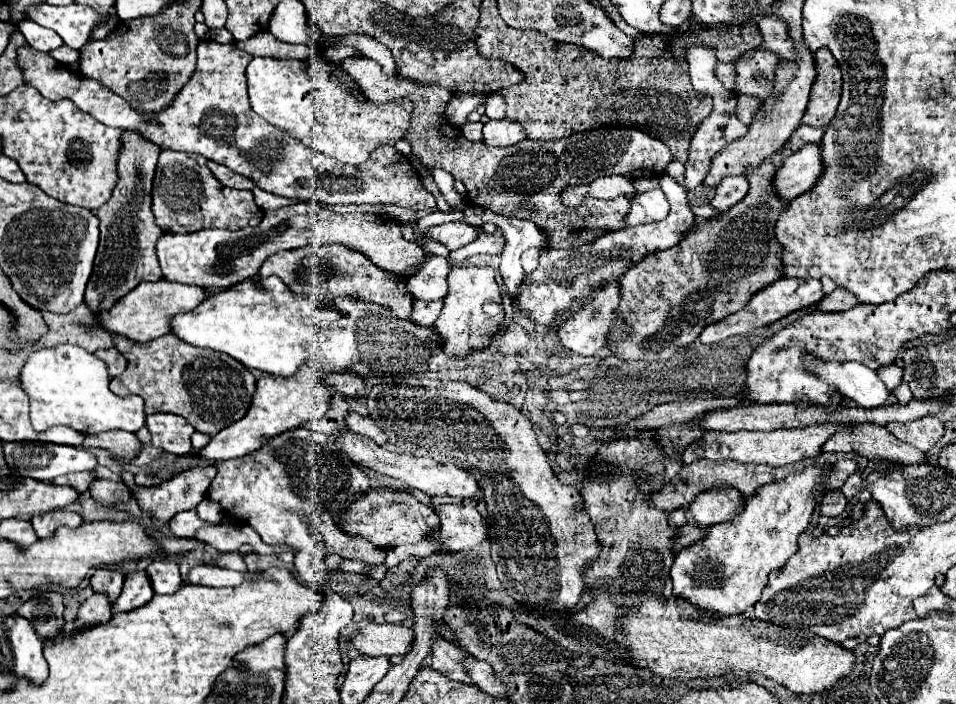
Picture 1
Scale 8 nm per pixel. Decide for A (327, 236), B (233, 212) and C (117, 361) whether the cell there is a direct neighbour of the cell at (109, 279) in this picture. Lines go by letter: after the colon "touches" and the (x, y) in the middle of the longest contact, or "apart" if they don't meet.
A: touches (158, 257)
B: touches (152, 197)
C: apart

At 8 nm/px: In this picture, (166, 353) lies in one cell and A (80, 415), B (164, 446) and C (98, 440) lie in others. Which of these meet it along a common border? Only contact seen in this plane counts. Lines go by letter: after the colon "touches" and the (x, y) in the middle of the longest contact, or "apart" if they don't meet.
A: touches (128, 394)
B: touches (174, 414)
C: apart

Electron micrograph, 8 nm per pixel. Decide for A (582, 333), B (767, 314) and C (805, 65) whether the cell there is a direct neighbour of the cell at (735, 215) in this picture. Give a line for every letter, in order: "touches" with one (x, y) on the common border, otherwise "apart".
A: touches (629, 270)
B: touches (740, 309)
C: touches (758, 165)

